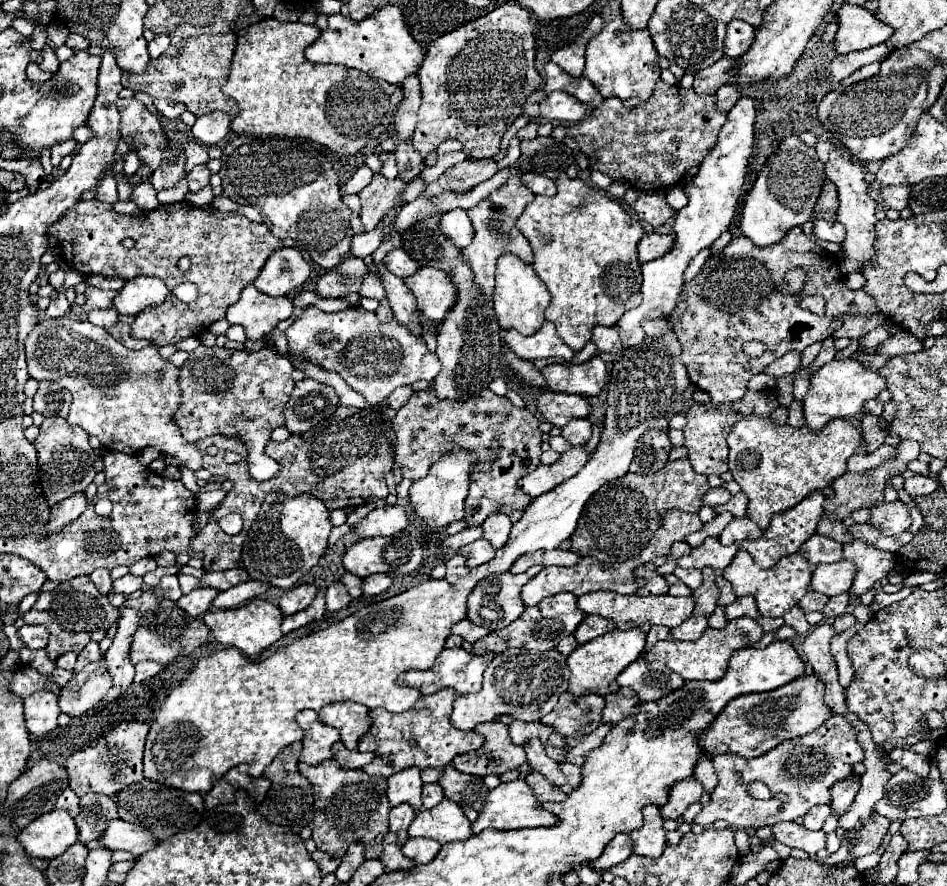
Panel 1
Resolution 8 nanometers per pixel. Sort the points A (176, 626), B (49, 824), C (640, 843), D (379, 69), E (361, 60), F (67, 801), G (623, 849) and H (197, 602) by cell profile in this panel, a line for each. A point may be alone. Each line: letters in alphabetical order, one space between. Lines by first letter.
A
B
C
D E
F
G
H

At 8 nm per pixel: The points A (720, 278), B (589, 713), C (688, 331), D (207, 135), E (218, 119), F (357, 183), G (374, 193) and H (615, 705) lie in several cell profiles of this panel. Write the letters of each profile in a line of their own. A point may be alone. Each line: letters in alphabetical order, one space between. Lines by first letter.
A C
B
D E
F
G
H

